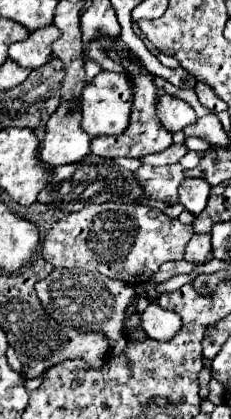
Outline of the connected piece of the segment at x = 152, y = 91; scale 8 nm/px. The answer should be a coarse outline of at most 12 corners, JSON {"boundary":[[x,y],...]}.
{"boundary":[[118,38],[96,42],[132,82],[130,124],[120,136],[90,142],[96,156],[142,158],[172,144],[156,114],[154,74],[116,50]]}

